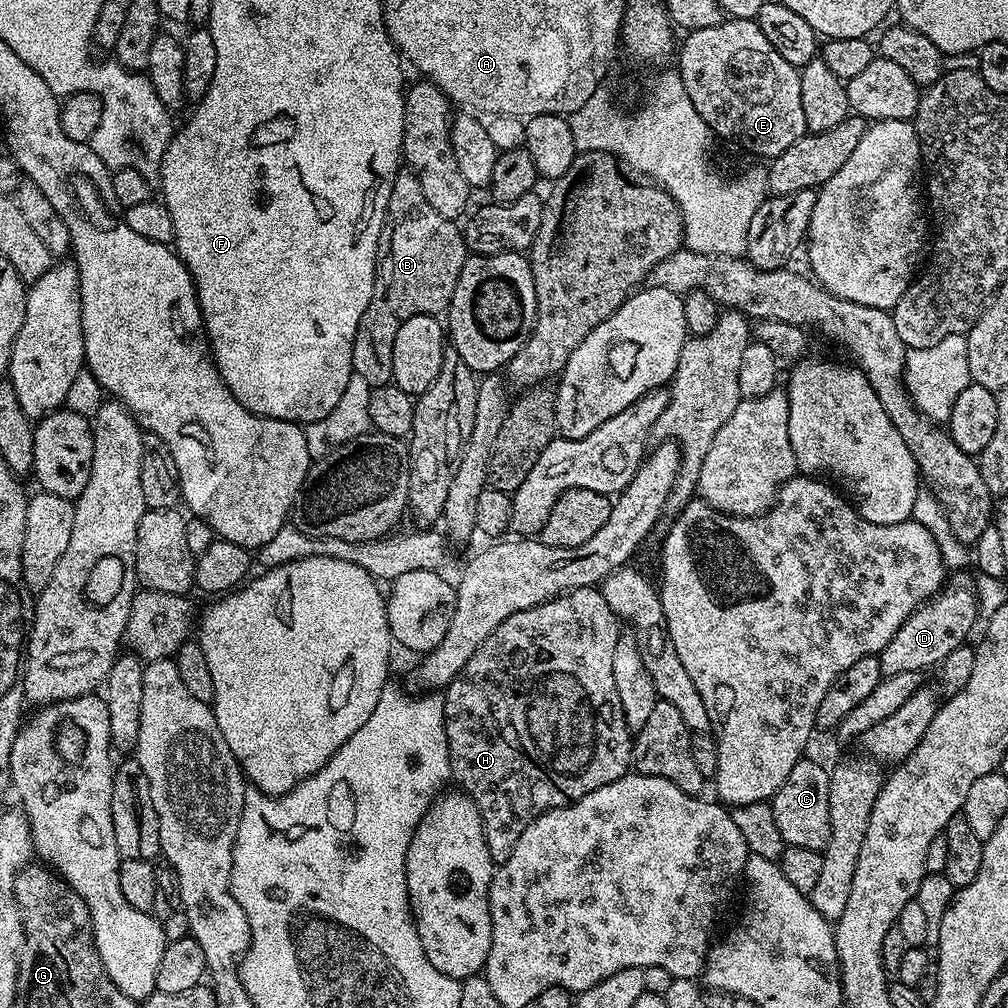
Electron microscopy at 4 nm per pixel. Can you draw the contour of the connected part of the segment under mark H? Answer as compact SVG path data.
M599 587L575 588L538 606L510 614L510 618L506 618L490 634L490 638L486 638L486 642L482 642L482 646L474 650L474 658L470 658L470 662L466 662L466 666L462 666L460 673L448 683L447 688L443 689L444 729L448 743L450 776L453 781L456 779L460 783L457 785L467 792L474 806L478 806L478 814L482 818L482 830L486 834L486 846L490 850L493 865L499 866L502 862L506 862L506 858L510 858L510 850L518 846L522 830L526 830L526 826L537 820L543 812L564 808L567 804L586 798L586 794L598 790L598 786L606 786L618 778L629 775L634 736L628 731L622 704L618 700L618 686L614 686L614 650L616 643L622 638L619 626L621 627L618 617L610 610Z

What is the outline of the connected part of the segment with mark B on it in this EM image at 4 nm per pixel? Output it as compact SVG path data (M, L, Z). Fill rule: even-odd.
M397 171L390 186L388 209L378 238L374 294L370 306L366 306L366 314L362 314L352 351L352 371L366 378L369 388L392 383L394 334L398 334L402 322L410 318L436 316L447 309L469 255L461 225L442 218L442 214L426 202L422 182L418 182L414 173Z

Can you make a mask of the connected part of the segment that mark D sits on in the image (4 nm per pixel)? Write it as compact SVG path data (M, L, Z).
M964 570L953 572L956 573L947 577L944 587L931 600L912 612L910 618L902 622L898 634L894 634L890 642L886 642L879 654L881 677L911 672L927 673L927 668L935 669L943 664L950 650L969 639L968 635L971 634L976 620L978 621L974 580L972 576L968 577Z

